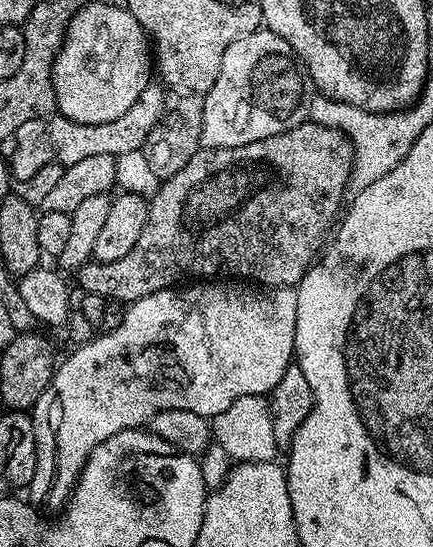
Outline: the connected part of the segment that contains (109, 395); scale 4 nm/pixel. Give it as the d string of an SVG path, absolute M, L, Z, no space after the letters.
M212 279L207 283L192 283L189 289L185 287L173 287L163 289L154 295L146 295L138 299L135 303L128 305L128 314L126 319L122 319L119 327L114 327L99 335L93 336L92 340L87 341L85 345L75 346L72 354L64 362L55 366L52 374L52 382L42 391L40 401L33 405L30 410L30 416L34 423L34 435L36 436L36 454L38 463L36 464L36 474L30 486L32 492L31 500L48 500L52 505L63 506L67 502L76 480L80 478L80 473L87 463L92 448L100 441L112 437L114 426L112 426L112 409L121 405L124 410L120 413L120 429L137 428L138 422L147 422L154 414L167 409L181 409L182 411L197 412L202 417L213 419L220 412L226 411L235 400L242 396L258 396L271 394L272 388L282 379L286 367L293 364L296 351L296 316L298 315L298 303L296 302L296 291L292 287L253 287L248 283L225 283L220 279Z

